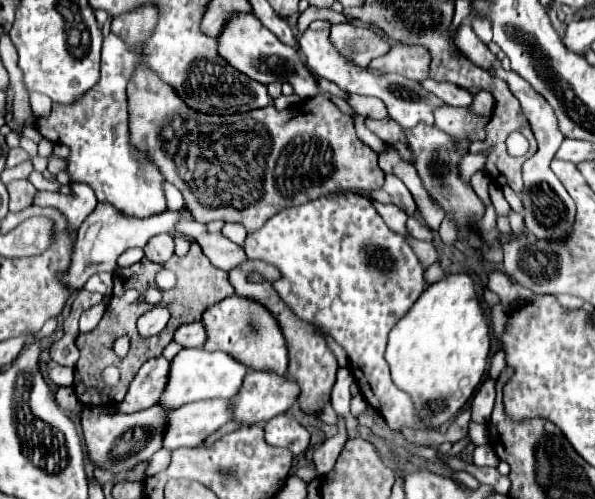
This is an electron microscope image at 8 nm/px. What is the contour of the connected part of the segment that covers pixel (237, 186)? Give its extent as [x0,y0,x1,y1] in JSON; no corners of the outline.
[128,65,384,233]

